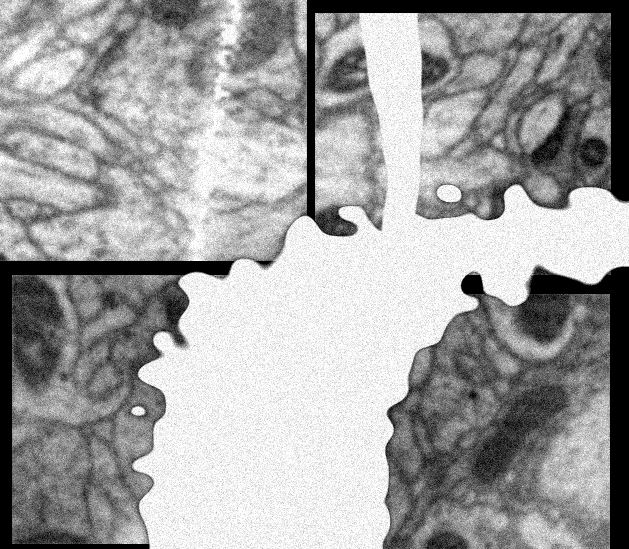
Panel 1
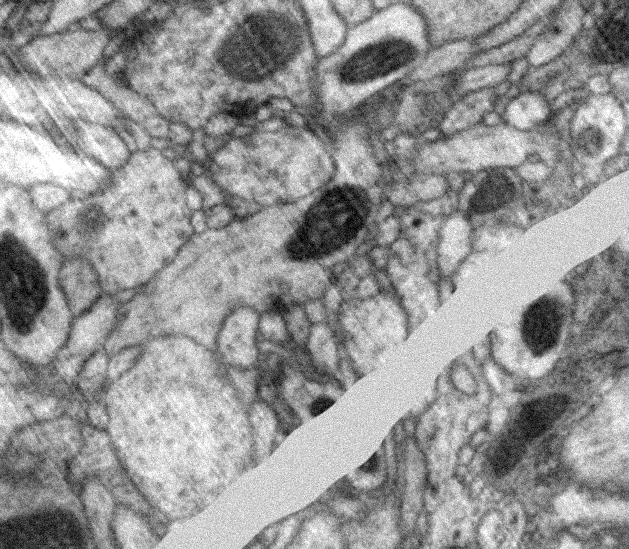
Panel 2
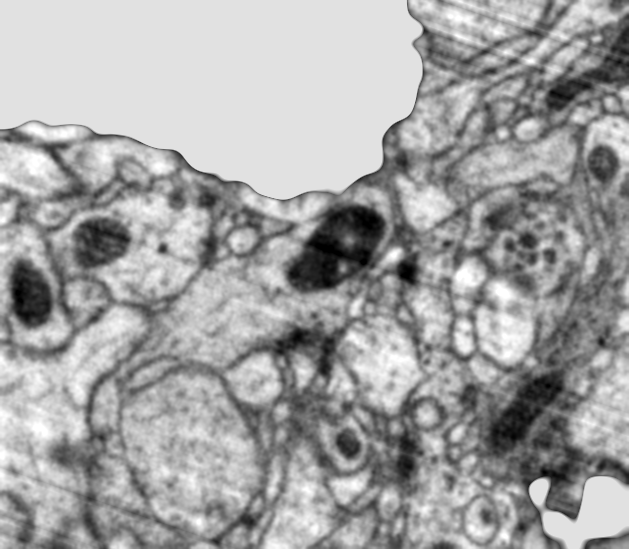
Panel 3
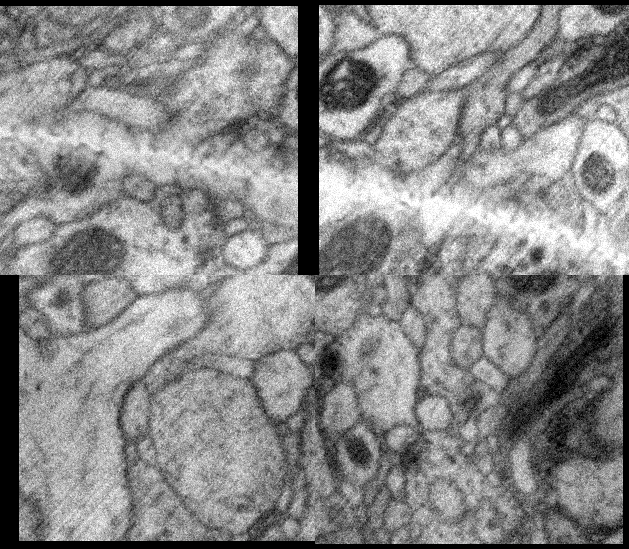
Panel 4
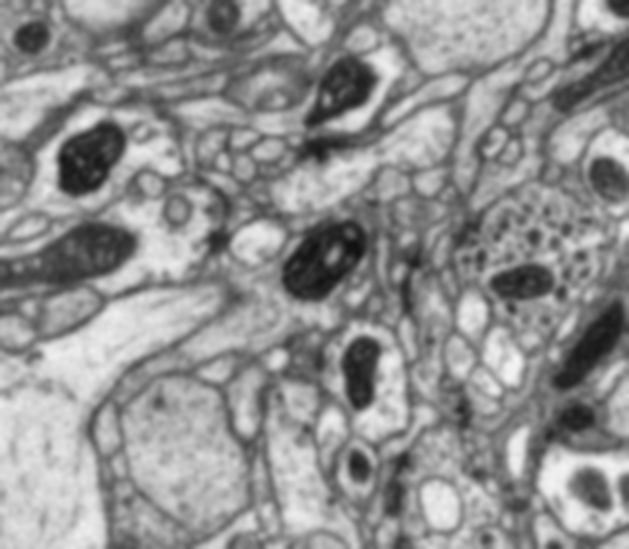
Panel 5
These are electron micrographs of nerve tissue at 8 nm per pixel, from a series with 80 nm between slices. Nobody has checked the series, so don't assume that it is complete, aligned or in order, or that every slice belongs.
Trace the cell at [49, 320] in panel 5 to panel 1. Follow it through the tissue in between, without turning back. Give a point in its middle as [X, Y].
[89, 296]

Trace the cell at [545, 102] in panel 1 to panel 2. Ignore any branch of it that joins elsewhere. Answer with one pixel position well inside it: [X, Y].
[528, 111]

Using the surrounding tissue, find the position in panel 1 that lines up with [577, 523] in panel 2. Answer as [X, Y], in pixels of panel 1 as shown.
[565, 528]

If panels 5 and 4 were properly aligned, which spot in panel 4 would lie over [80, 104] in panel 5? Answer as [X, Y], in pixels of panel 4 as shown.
[50, 110]

